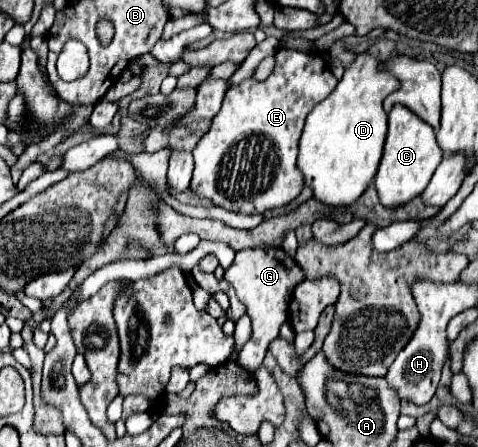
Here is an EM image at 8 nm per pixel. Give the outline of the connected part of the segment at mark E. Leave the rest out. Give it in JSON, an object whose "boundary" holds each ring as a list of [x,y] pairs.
{"boundary":[[[281,47],[275,53],[275,69],[267,81],[251,83],[251,79],[243,79],[225,95],[209,133],[193,149],[195,171],[191,191],[243,215],[265,213],[293,201],[305,185],[303,173],[297,167],[303,121],[337,83],[321,53],[311,55]]]}

